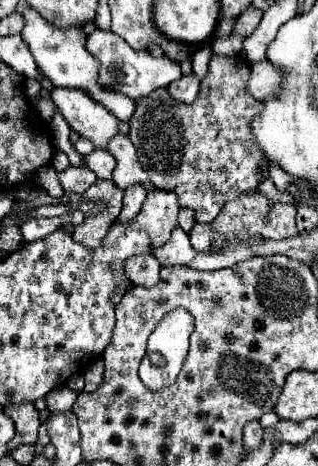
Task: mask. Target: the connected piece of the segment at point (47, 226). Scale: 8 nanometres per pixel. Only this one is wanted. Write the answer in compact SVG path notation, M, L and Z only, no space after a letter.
M71 213L66 214L66 216L32 218L32 220L22 224L24 242L36 242L36 240L48 236L50 232L54 232L60 224L71 224L71 222Z

